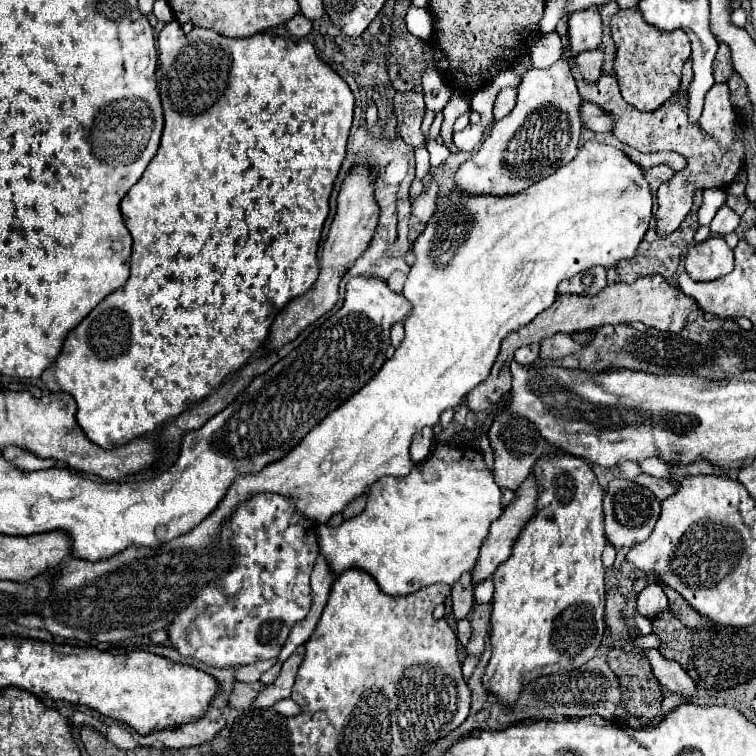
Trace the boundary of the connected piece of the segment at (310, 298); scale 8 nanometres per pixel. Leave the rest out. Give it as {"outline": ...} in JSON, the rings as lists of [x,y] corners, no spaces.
{"outline":[[[356,166],[352,168],[350,176],[344,180],[340,194],[338,194],[338,210],[336,216],[330,224],[330,232],[324,240],[322,246],[322,256],[320,256],[320,276],[314,282],[314,286],[308,290],[308,294],[302,294],[288,302],[278,316],[274,318],[266,342],[266,352],[276,352],[284,344],[292,342],[306,326],[314,324],[320,316],[330,312],[336,302],[338,302],[338,284],[342,274],[354,264],[354,260],[366,250],[370,244],[370,238],[374,236],[374,230],[378,226],[378,206],[374,200],[374,184],[370,182],[370,170],[366,166]]]}

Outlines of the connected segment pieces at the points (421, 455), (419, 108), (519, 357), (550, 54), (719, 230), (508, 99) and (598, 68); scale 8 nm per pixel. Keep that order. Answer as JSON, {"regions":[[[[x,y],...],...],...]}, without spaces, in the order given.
{"regions":[[[[426,428],[414,436],[414,442],[410,446],[410,456],[414,458],[416,464],[420,464],[430,456],[430,450],[432,450],[432,430]]],[[[404,92],[394,96],[394,116],[398,120],[398,134],[400,138],[410,144],[412,148],[424,146],[426,138],[422,132],[422,118],[424,118],[424,96],[422,92]]],[[[530,344],[530,346],[522,346],[516,350],[514,354],[514,360],[520,364],[520,366],[530,366],[538,360],[538,350],[540,346],[538,344]]],[[[556,32],[550,34],[538,34],[534,40],[528,42],[528,54],[532,58],[532,64],[536,68],[548,68],[552,62],[556,62],[562,54],[562,42]]],[[[722,206],[716,212],[716,216],[714,216],[712,224],[710,224],[710,230],[714,234],[726,234],[726,232],[734,232],[738,228],[738,224],[740,224],[740,216],[732,208]]],[[[504,88],[502,89],[494,102],[493,116],[494,120],[498,121],[507,116],[516,104],[517,89],[516,88]]],[[[592,50],[592,52],[582,52],[576,56],[576,70],[582,74],[586,82],[596,82],[600,72],[602,72],[602,50]]]]}

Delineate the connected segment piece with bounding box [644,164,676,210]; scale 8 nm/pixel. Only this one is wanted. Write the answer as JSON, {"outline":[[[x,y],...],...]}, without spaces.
{"outline":[[[660,164],[660,166],[654,166],[654,168],[648,168],[644,170],[644,176],[648,180],[650,191],[653,197],[654,205],[652,210],[657,210],[657,191],[660,188],[660,184],[668,182],[672,176],[676,174],[676,170],[668,164]]]}

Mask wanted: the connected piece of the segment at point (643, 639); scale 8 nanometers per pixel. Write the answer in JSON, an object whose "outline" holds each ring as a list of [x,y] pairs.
{"outline":[[[650,634],[650,636],[638,636],[634,640],[634,646],[636,648],[660,648],[660,638],[656,634]]]}

